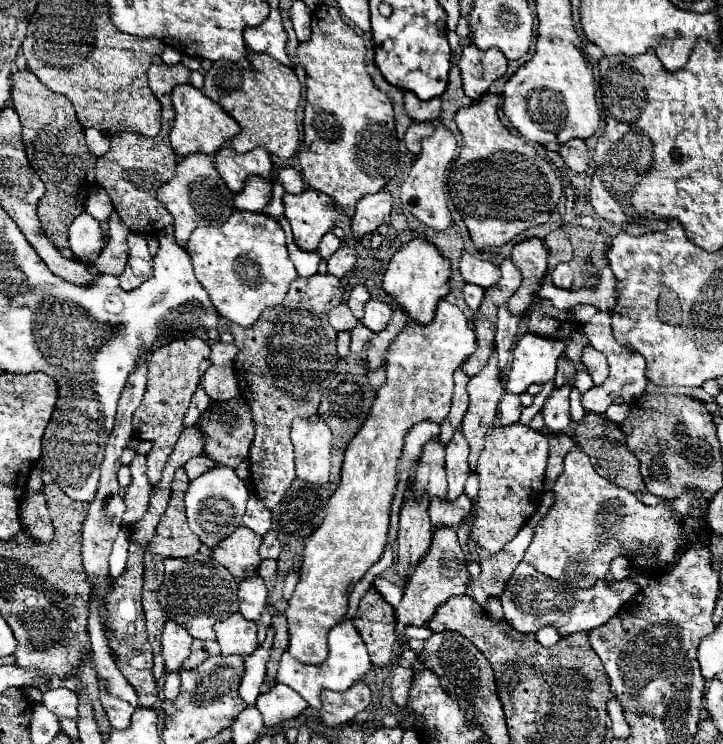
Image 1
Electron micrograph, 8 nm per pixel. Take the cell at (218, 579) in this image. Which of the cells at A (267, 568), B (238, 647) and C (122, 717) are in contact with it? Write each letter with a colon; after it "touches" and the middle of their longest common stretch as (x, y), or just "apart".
A: apart
B: touches (219, 621)
C: apart

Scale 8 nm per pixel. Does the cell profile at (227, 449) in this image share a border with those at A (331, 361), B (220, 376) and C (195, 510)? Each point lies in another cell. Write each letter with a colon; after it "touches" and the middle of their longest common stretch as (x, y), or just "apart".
A: touches (254, 428)
B: touches (221, 400)
C: touches (226, 465)

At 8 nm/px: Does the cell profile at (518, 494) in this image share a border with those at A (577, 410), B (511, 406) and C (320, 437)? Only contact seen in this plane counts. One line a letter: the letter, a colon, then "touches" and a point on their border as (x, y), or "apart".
A: apart
B: touches (509, 425)
C: apart

